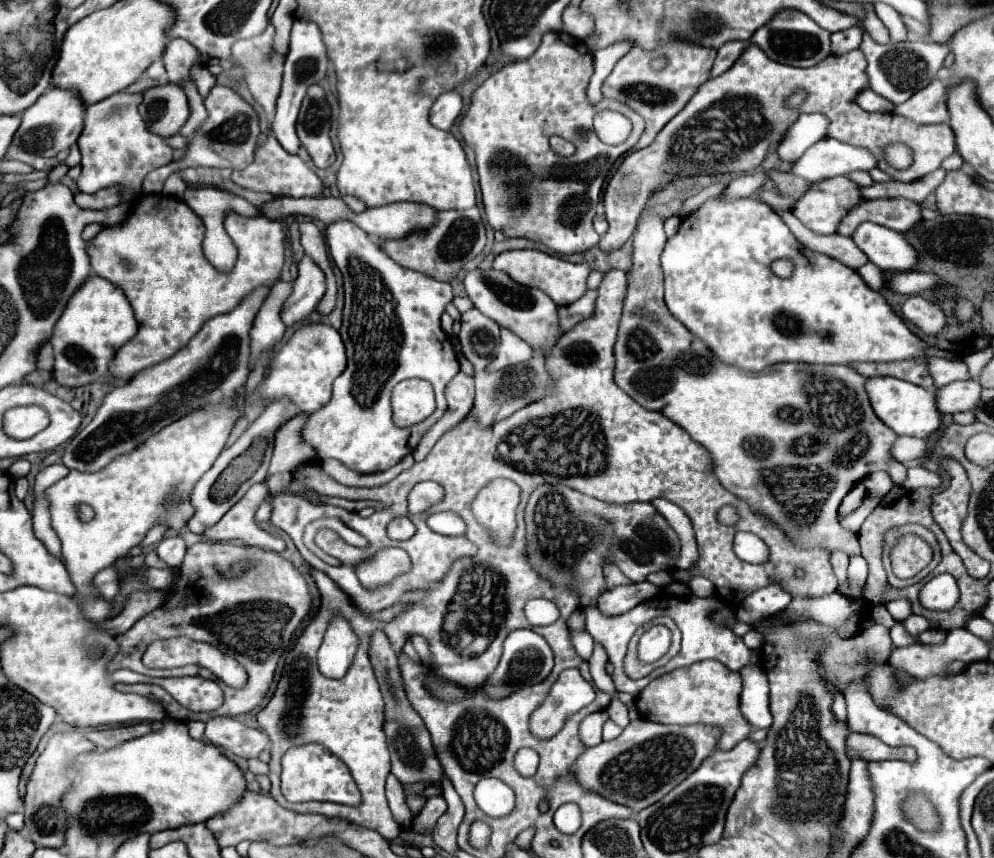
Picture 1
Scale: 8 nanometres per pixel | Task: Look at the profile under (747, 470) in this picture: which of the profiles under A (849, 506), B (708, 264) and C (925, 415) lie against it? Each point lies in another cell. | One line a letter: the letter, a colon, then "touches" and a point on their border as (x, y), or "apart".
A: touches (848, 491)
B: touches (713, 350)
C: touches (882, 420)

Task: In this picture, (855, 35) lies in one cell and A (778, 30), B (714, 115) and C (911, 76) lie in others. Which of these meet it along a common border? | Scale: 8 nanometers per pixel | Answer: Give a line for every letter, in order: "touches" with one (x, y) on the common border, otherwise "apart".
A: touches (830, 44)
B: touches (845, 52)
C: touches (862, 39)

